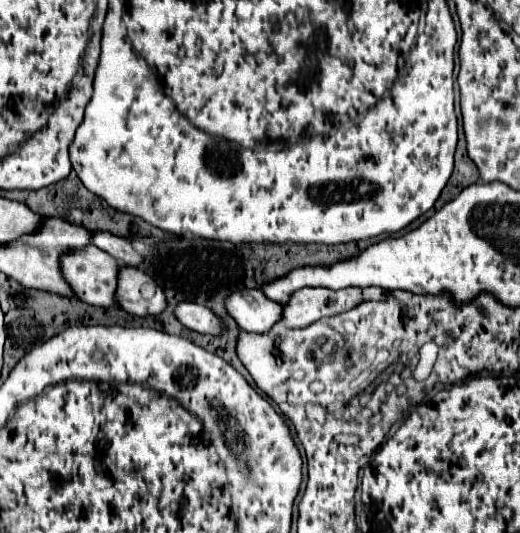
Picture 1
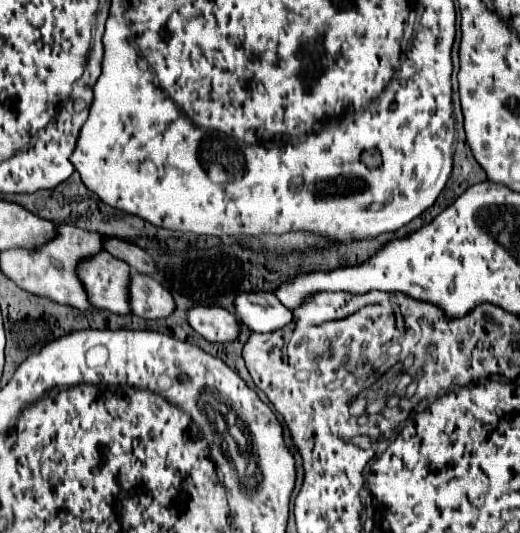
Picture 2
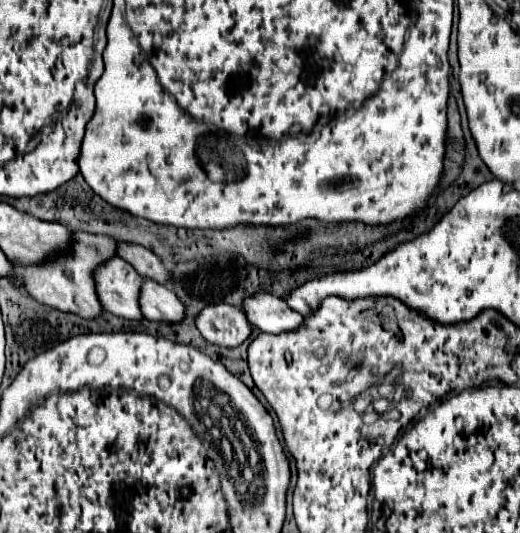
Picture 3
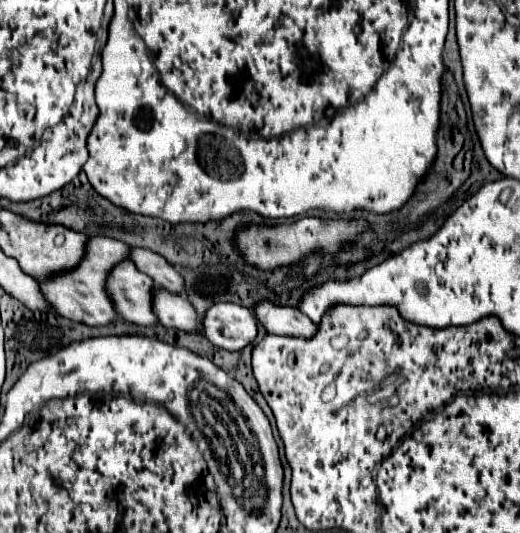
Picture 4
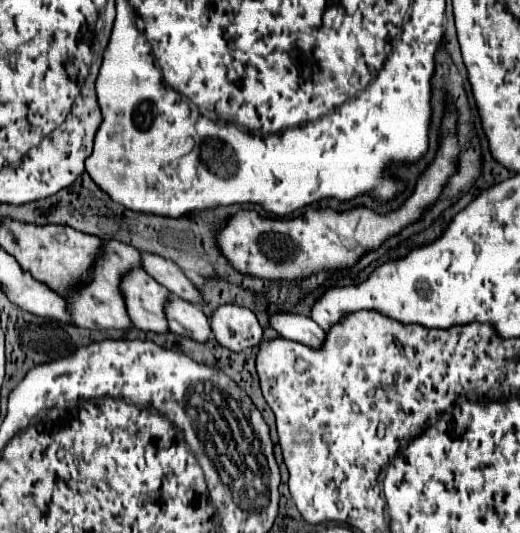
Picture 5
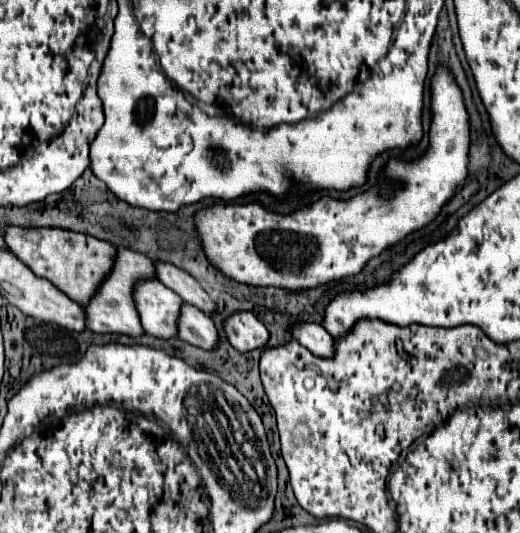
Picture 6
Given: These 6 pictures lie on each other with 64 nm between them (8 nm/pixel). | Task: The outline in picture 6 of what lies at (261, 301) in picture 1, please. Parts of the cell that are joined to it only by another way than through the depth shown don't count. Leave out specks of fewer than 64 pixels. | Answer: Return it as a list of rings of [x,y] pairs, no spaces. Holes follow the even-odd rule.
[[[300,322],[300,324],[294,324],[290,328],[290,334],[292,334],[292,338],[296,342],[306,346],[312,354],[328,358],[332,354],[332,350],[334,350],[334,338],[326,330],[322,330],[320,324]]]

